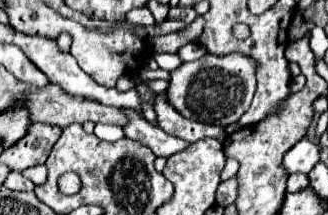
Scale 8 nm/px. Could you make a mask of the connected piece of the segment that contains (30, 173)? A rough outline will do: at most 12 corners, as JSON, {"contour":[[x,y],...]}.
{"contour":[[34,166],[34,170],[22,172],[34,184],[44,184],[48,178],[46,166]]}

